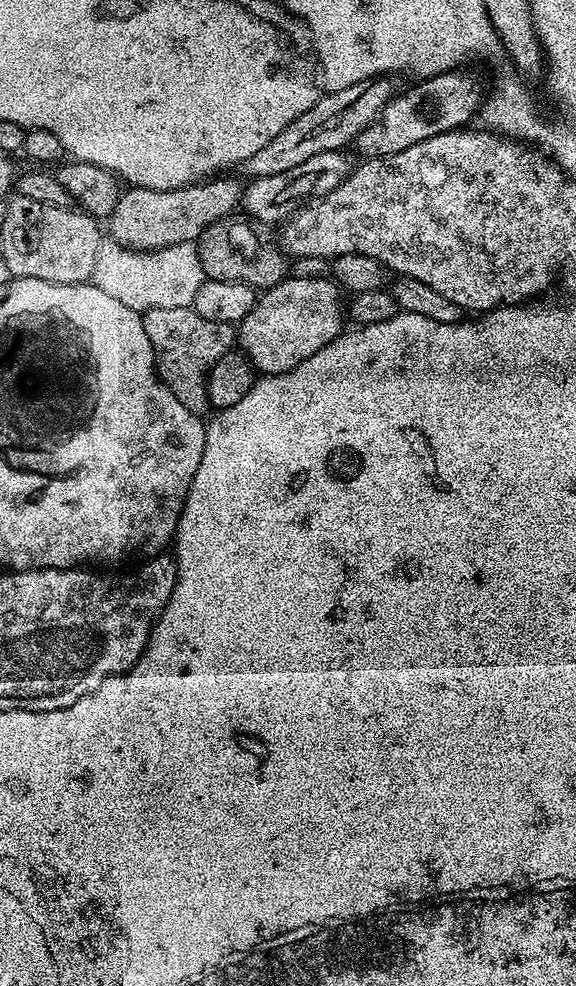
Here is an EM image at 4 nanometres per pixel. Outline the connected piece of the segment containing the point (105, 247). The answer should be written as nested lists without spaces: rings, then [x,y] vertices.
[[[108,238],[98,250],[98,258],[94,258],[91,283],[96,284],[98,290],[106,290],[110,298],[118,298],[122,306],[130,306],[143,314],[158,306],[189,307],[205,279],[202,262],[192,244],[175,244],[169,248],[156,248],[153,252],[133,252]]]

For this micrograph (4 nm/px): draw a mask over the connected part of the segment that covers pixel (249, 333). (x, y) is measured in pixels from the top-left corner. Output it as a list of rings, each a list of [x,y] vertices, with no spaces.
[[[292,274],[257,295],[254,306],[238,325],[239,351],[248,357],[257,373],[277,376],[294,370],[294,366],[316,354],[323,344],[329,344],[345,331],[342,300],[340,304],[342,289],[335,280],[324,276]]]

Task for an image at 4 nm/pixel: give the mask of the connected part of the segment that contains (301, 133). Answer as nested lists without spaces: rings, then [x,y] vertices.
[[[377,78],[375,80],[363,80],[354,86],[350,86],[347,92],[332,92],[324,96],[306,114],[298,114],[294,122],[286,126],[275,138],[270,138],[262,150],[256,150],[250,154],[238,166],[241,177],[255,178],[257,176],[269,176],[270,174],[282,174],[286,170],[294,170],[294,166],[302,166],[306,158],[314,158],[314,154],[323,152],[338,152],[351,145],[356,137],[370,127],[380,115],[388,101],[394,96],[391,79]]]

